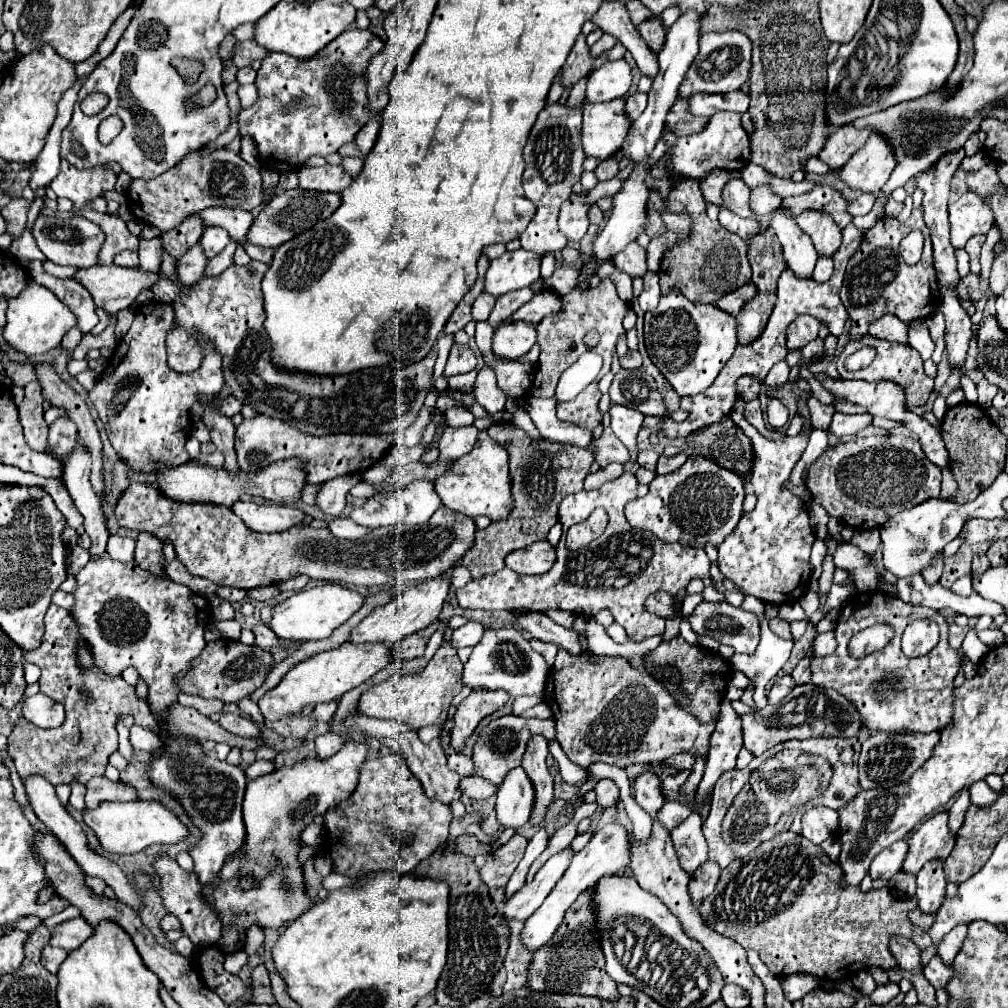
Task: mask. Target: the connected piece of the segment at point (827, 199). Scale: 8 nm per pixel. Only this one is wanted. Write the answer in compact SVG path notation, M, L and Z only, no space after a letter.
M816 186L806 194L784 198L780 204L780 210L786 210L794 218L806 210L820 210L820 212L824 210L844 230L852 222L852 216L846 212L846 204L848 202L830 186Z

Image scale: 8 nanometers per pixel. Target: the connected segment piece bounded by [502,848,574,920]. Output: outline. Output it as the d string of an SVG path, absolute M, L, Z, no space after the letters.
M568 848L564 852L554 854L540 868L540 872L534 876L532 882L524 884L512 898L506 900L502 908L502 916L512 918L512 920L526 920L528 916L532 916L536 908L544 902L544 898L550 894L554 884L560 880L560 876L566 872L572 856L574 854Z

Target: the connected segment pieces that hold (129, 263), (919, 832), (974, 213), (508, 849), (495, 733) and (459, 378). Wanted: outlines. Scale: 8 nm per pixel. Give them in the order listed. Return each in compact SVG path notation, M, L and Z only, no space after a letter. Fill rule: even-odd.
M124 250L117 254L114 258L113 264L124 266L124 268L132 268L139 264L138 251Z
M940 812L922 822L908 838L908 852L902 872L916 876L928 860L946 860L954 848L954 834L948 828L948 812Z
M966 192L954 204L950 204L950 224L952 224L952 246L956 250L964 248L968 238L976 234L988 234L992 228L992 210L984 204L980 196Z
M514 834L508 844L504 844L502 848L498 848L496 852L488 854L486 864L480 868L480 876L486 882L486 886L496 886L496 888L504 888L506 882L510 880L510 876L514 874L516 866L520 864L522 856L524 856L524 848L526 848L528 840L520 834Z
M502 716L498 720L492 720L480 734L480 740L474 748L474 768L476 768L476 774L490 780L492 784L502 784L504 776L512 770L512 768L518 768L520 766L520 760L524 756L524 748L528 746L528 740L532 736L544 736L548 742L556 740L556 730L554 730L554 720L536 720L536 718L520 718L520 716Z
M472 370L468 374L456 374L456 376L448 378L448 386L450 388L462 388L462 390L466 390L466 388L470 388L474 384L474 378L476 378L476 370Z

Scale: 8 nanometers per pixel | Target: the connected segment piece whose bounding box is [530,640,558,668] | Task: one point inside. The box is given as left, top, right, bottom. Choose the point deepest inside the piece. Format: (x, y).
(548, 651)

